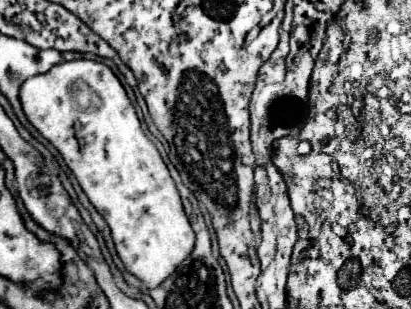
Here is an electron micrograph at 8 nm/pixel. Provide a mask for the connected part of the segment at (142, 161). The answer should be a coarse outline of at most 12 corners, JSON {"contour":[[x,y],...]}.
{"contour":[[116,74],[28,78],[30,124],[148,290],[194,232]]}

